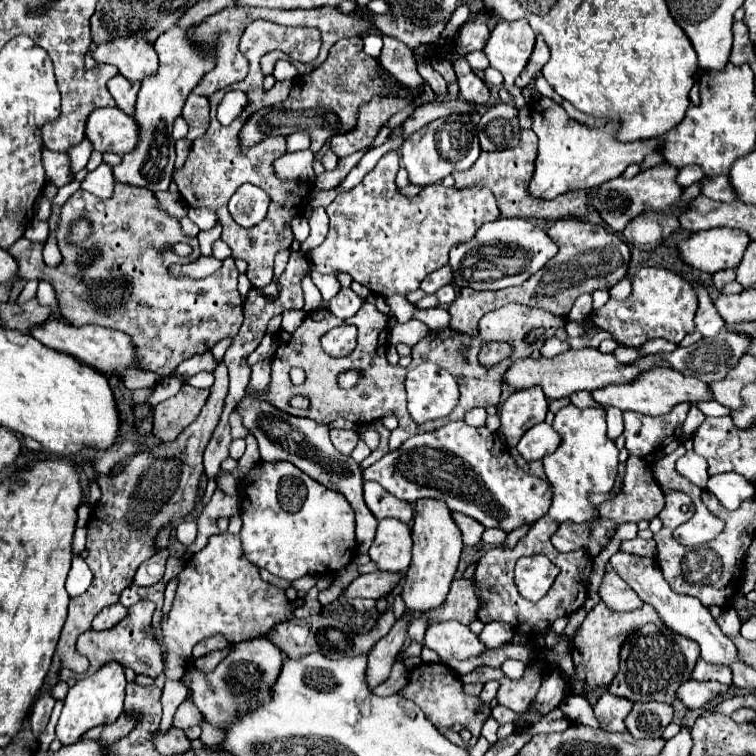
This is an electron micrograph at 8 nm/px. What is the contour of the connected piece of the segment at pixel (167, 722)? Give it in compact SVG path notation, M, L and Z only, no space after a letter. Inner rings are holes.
M165 681L160 699L163 712L159 726L161 733L167 732L172 727L174 714L179 705L186 699L187 694L186 685L179 685L179 681Z

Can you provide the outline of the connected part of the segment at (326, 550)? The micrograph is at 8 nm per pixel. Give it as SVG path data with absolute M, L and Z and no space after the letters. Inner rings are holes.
M259 461L247 477L238 482L241 496L241 541L245 557L259 569L267 569L271 575L295 581L303 575L323 575L327 571L335 573L345 567L357 553L357 541L353 537L353 509L345 497L337 491L329 491L323 485L317 485L309 475L301 473L289 461L275 463Z

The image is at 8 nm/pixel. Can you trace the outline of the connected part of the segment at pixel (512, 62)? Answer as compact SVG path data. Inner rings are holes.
M499 21L491 31L485 53L495 67L505 77L505 88L511 94L518 111L526 106L522 90L515 86L515 79L527 65L535 45L535 31L527 21Z

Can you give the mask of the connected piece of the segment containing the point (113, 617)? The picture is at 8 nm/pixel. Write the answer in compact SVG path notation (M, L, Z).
M121 603L111 605L111 607L105 607L105 609L101 609L101 611L95 615L95 619L93 619L93 629L95 629L95 631L109 629L109 627L117 625L125 615L127 615L127 609L125 609Z

